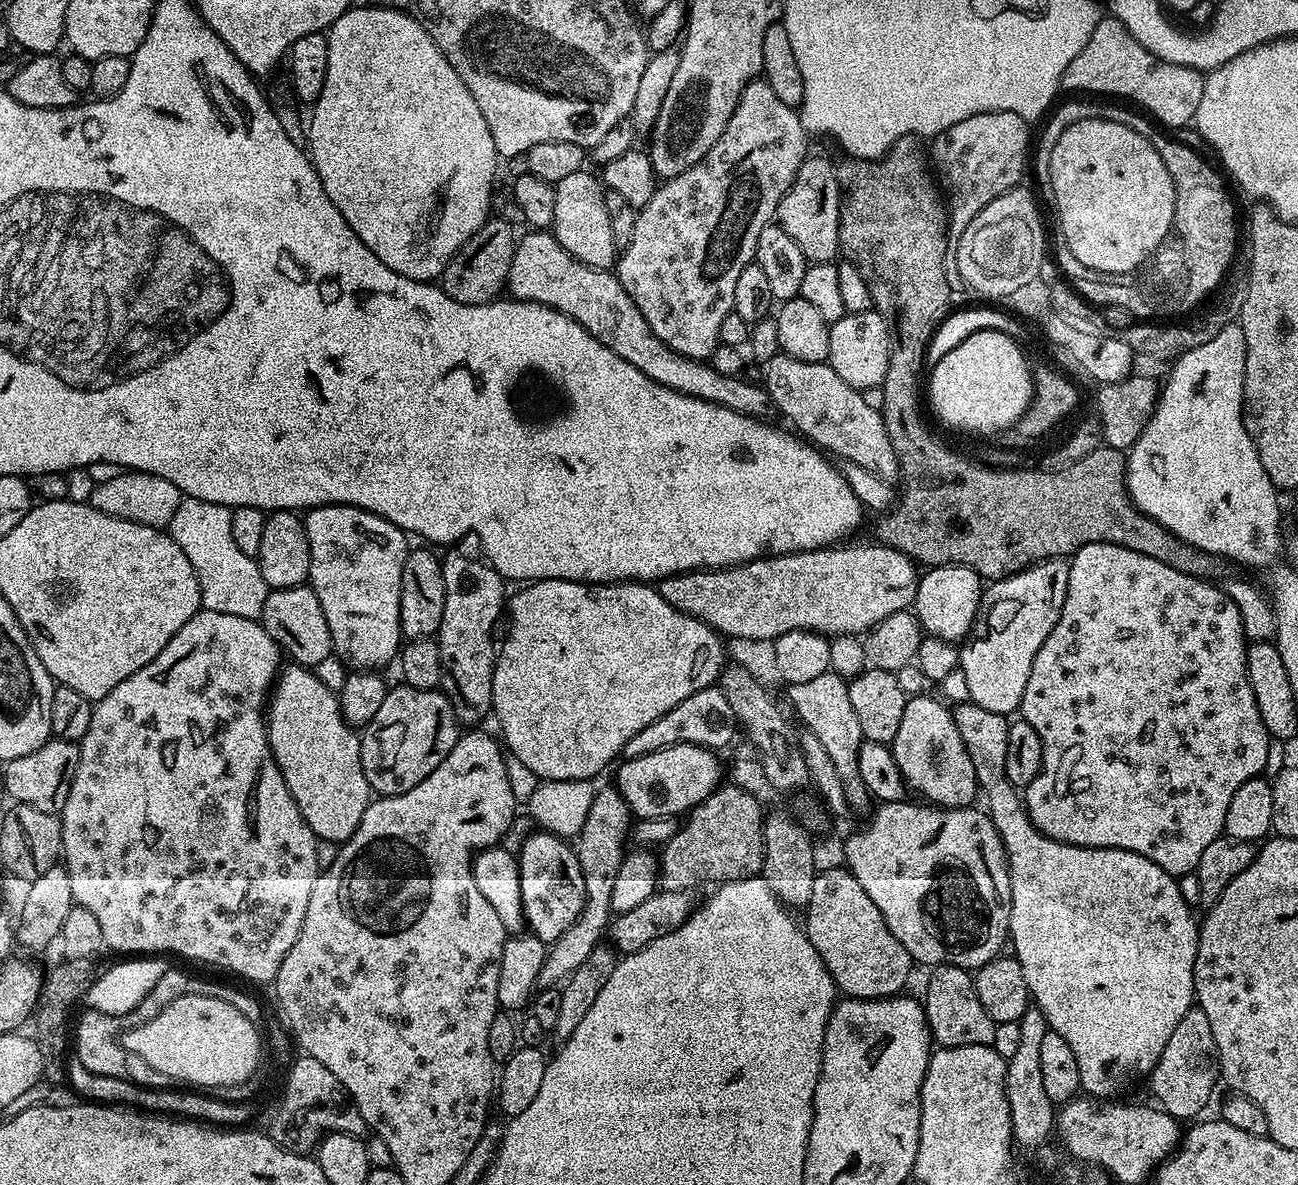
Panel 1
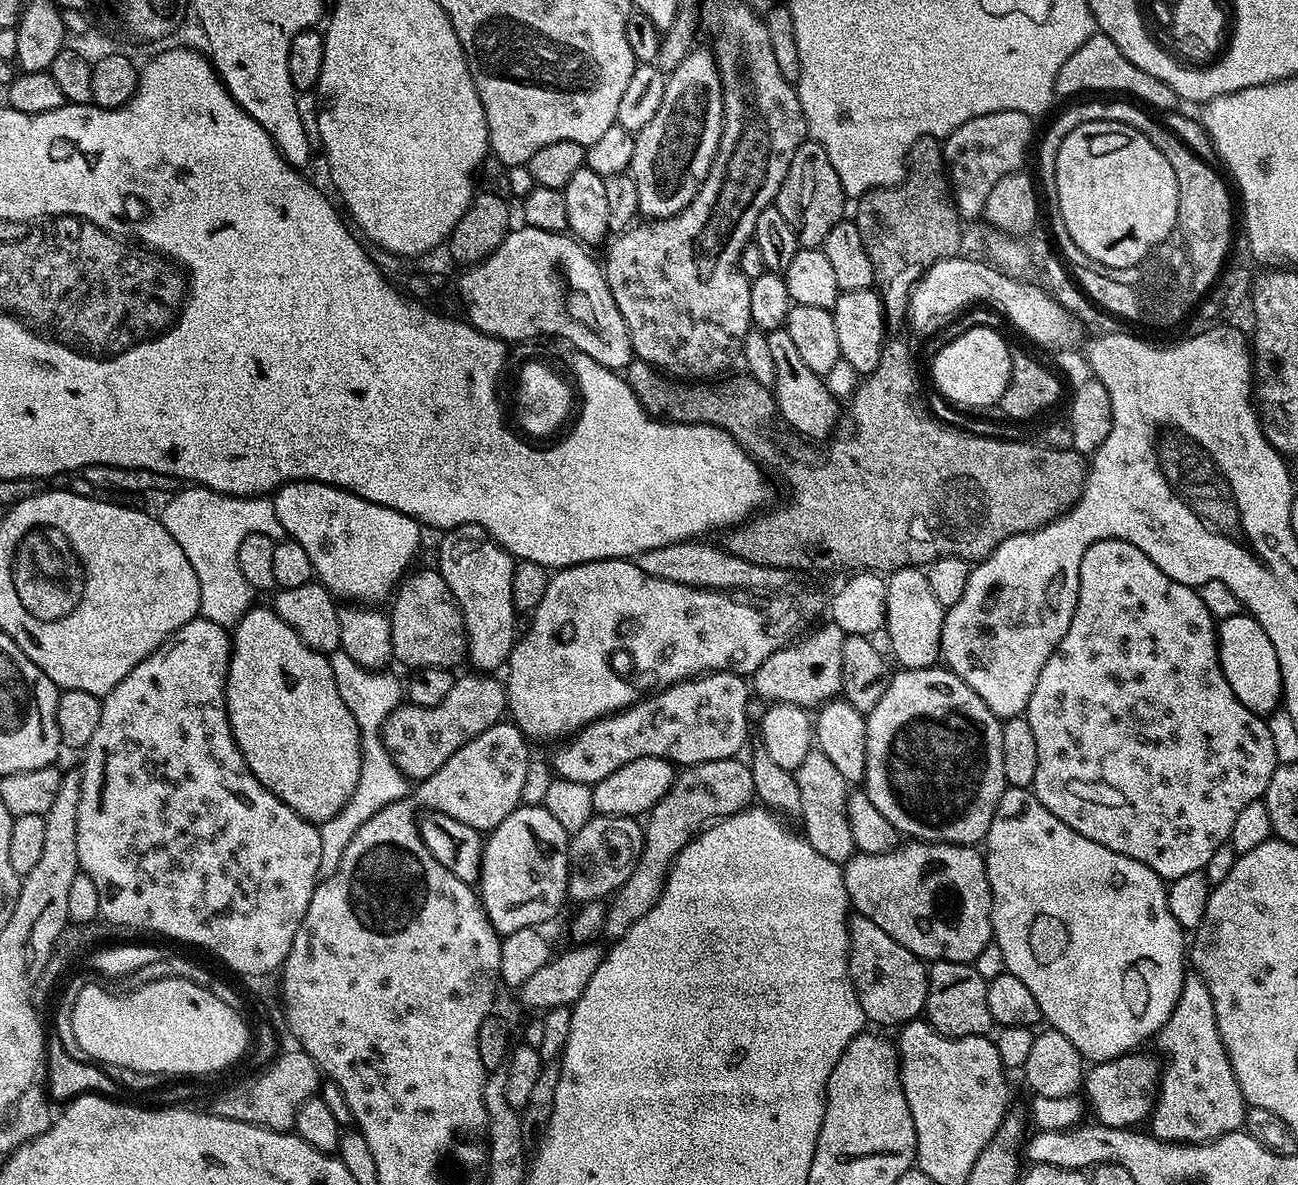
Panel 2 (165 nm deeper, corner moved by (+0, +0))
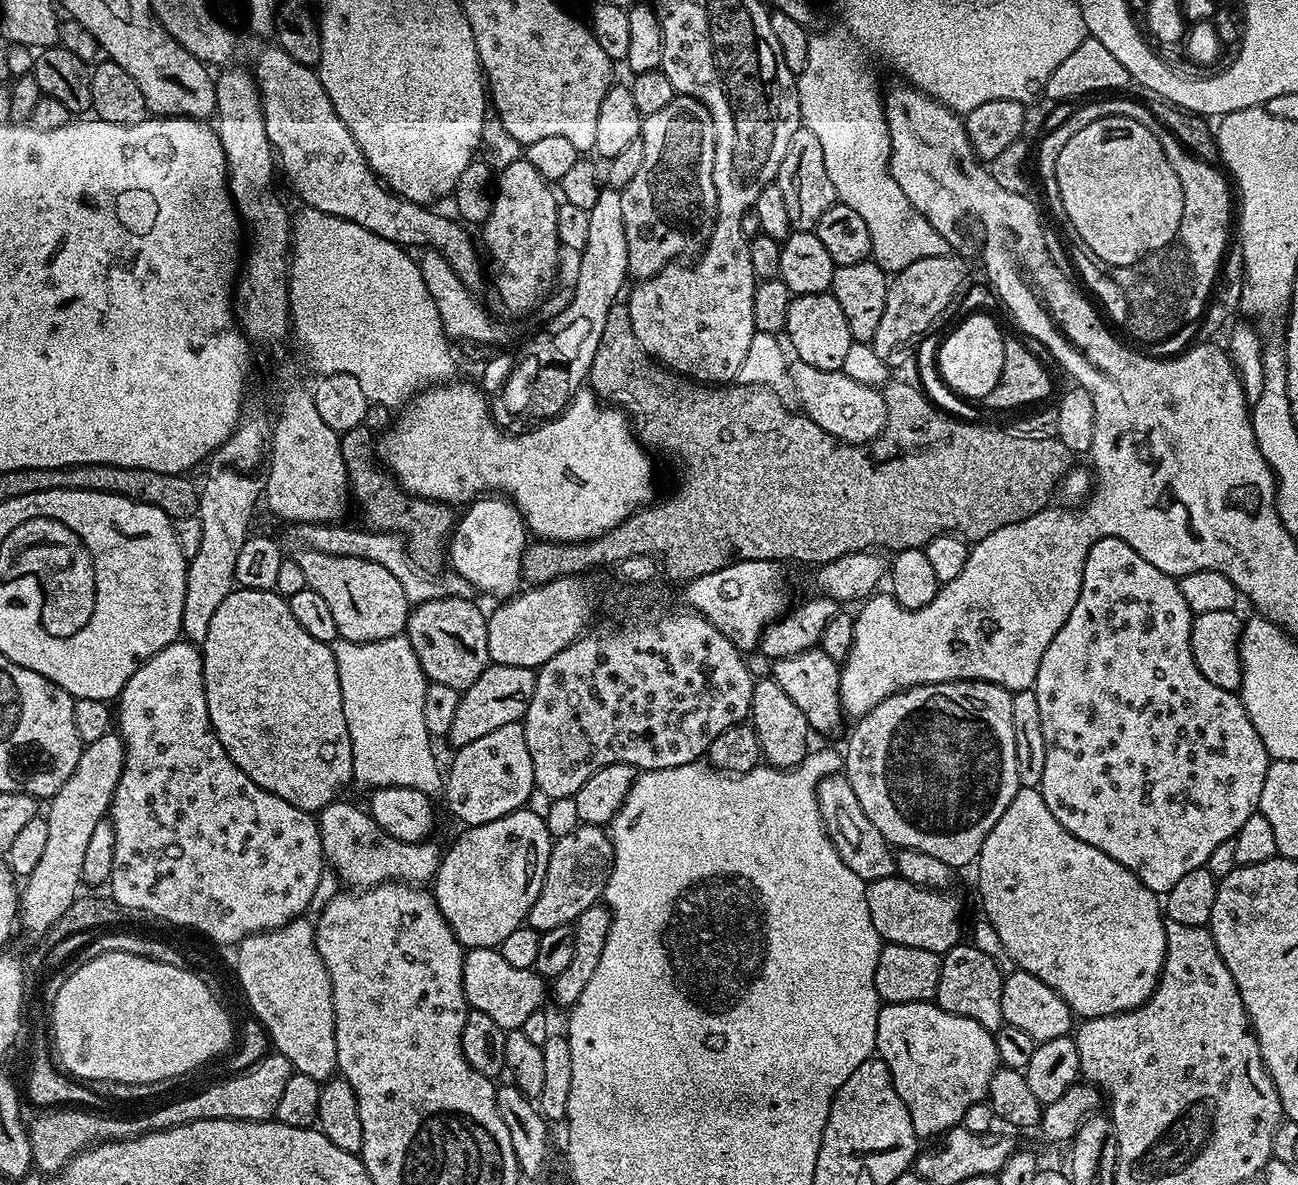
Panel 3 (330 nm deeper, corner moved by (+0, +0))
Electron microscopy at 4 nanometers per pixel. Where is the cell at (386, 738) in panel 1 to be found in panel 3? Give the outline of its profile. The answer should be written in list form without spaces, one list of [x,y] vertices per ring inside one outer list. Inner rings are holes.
[[[489,663],[488,669],[481,674],[478,682],[460,693],[454,723],[446,737],[447,743],[452,743],[453,749],[470,746],[470,742],[475,742],[502,726],[521,723],[530,706],[530,698],[534,698],[535,685],[536,672],[533,669]]]

